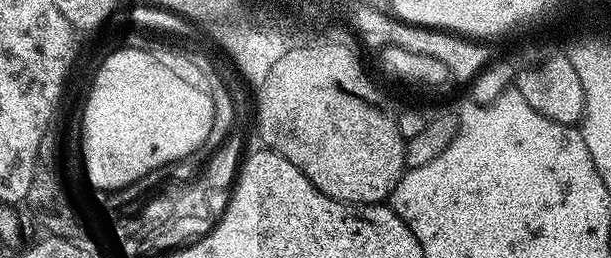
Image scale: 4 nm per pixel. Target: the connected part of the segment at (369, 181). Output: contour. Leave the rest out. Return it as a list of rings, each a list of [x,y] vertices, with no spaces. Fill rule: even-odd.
[[[336,39],[321,47],[304,47],[286,52],[270,68],[263,85],[257,89],[257,95],[259,98],[255,101],[255,121],[259,124],[259,137],[263,140],[262,144],[273,152],[280,153],[285,159],[289,159],[289,163],[293,163],[293,167],[297,167],[297,171],[301,171],[311,180],[313,187],[317,187],[317,191],[338,201],[345,201],[349,205],[378,205],[390,198],[392,191],[397,187],[407,169],[407,143],[403,139],[401,131],[398,130],[396,114],[390,113],[383,106],[383,101],[375,94],[375,85],[367,78],[367,73],[363,70],[358,55],[349,46],[342,45],[342,40]]]

